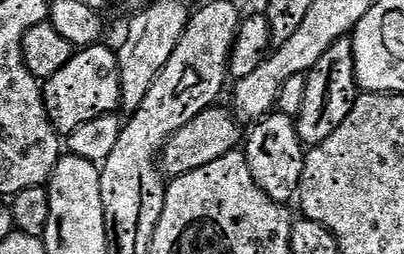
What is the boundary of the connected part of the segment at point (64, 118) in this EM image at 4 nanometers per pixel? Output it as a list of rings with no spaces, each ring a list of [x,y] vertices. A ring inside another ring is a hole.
[[[101,42],[95,47],[75,50],[68,63],[57,73],[52,73],[50,79],[45,80],[42,88],[44,105],[59,136],[70,136],[80,125],[85,125],[101,115],[113,115],[121,108],[118,56],[113,46],[106,46],[105,42]]]

